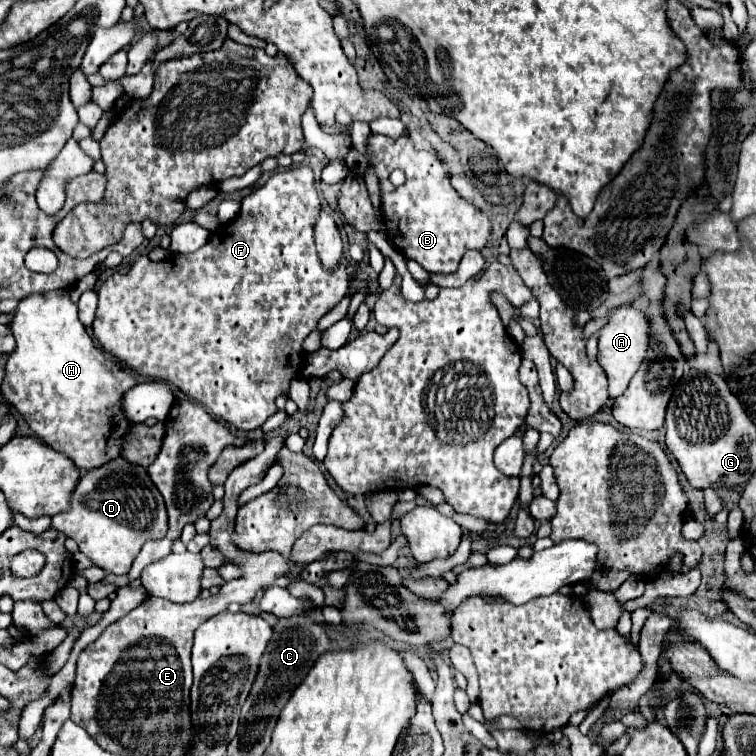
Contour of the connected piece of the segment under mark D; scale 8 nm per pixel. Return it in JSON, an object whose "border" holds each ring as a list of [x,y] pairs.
{"border":[[[116,457],[78,479],[70,495],[70,509],[52,515],[52,527],[74,539],[80,551],[106,573],[126,575],[140,547],[148,539],[162,539],[166,535],[168,515],[164,499],[146,469]]]}

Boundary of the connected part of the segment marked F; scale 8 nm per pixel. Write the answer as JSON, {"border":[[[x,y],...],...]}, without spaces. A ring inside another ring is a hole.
{"border":[[[294,165],[282,173],[270,175],[270,179],[262,185],[252,189],[244,199],[242,199],[242,209],[238,217],[230,223],[220,225],[208,239],[208,243],[188,255],[168,255],[164,261],[150,261],[146,255],[142,255],[130,269],[128,273],[114,273],[110,275],[102,287],[98,289],[98,311],[96,319],[92,323],[94,335],[102,349],[106,353],[112,353],[120,363],[128,365],[132,371],[136,371],[142,377],[150,377],[152,381],[164,381],[174,387],[178,387],[188,399],[200,403],[206,407],[212,415],[224,419],[226,423],[234,425],[236,429],[250,431],[262,427],[262,423],[278,411],[274,399],[282,393],[288,393],[290,381],[300,375],[302,363],[304,363],[304,351],[302,343],[318,327],[318,321],[348,293],[352,275],[348,273],[346,267],[336,267],[332,271],[326,271],[318,259],[316,247],[314,247],[314,233],[312,227],[316,223],[316,215],[320,211],[320,199],[316,193],[314,185],[314,173],[308,165]]]}

